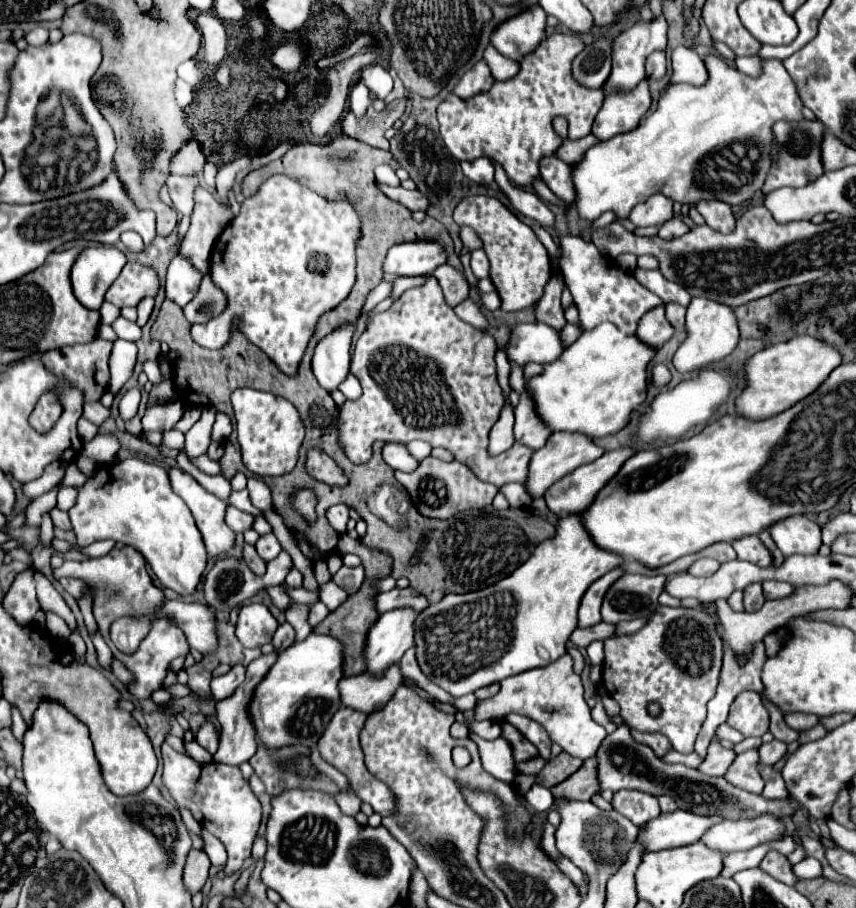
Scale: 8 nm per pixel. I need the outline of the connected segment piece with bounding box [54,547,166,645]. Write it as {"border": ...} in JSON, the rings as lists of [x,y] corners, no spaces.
{"border":[[[114,547],[108,555],[98,559],[86,559],[86,561],[64,561],[60,569],[54,569],[54,577],[66,577],[66,575],[80,575],[88,583],[96,587],[96,605],[94,605],[94,617],[98,623],[98,629],[108,645],[112,645],[110,639],[111,624],[120,617],[152,617],[152,607],[156,603],[164,603],[164,593],[152,583],[146,559],[136,551],[134,547]]]}

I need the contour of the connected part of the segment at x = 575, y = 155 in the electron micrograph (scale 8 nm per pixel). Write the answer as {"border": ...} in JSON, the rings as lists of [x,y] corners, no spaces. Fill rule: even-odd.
{"border":[[[586,135],[582,139],[564,139],[560,149],[556,151],[556,157],[562,159],[564,163],[576,163],[584,155],[584,151],[592,147],[596,141],[598,139],[594,139],[594,135]]]}

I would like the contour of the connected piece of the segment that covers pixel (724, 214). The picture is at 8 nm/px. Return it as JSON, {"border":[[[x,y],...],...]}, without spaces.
{"border":[[[710,199],[710,201],[696,203],[696,209],[704,217],[706,225],[710,225],[714,231],[730,233],[734,229],[734,213],[732,213],[730,205]]]}

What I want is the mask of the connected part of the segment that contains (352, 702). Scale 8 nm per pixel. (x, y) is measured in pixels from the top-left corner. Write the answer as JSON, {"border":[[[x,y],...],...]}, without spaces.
{"border":[[[398,665],[390,667],[382,677],[374,675],[354,675],[340,679],[340,701],[342,707],[352,707],[354,711],[364,711],[366,715],[372,711],[378,711],[388,703],[396,687],[400,687],[404,681]]]}

